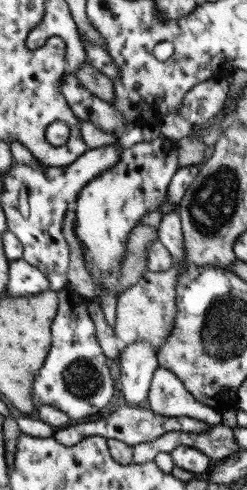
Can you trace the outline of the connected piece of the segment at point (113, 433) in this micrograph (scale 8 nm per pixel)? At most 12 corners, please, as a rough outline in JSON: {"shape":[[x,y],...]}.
{"shape":[[146,403],[55,429],[57,442],[117,439],[130,447],[171,431],[205,432],[210,424],[155,414]]}

